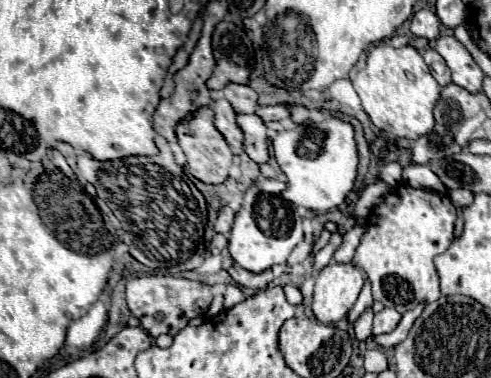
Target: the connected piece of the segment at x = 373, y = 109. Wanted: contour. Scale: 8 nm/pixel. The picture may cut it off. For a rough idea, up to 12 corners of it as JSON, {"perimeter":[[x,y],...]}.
{"perimeter":[[376,45],[352,83],[380,131],[434,129],[440,85],[416,49]]}

